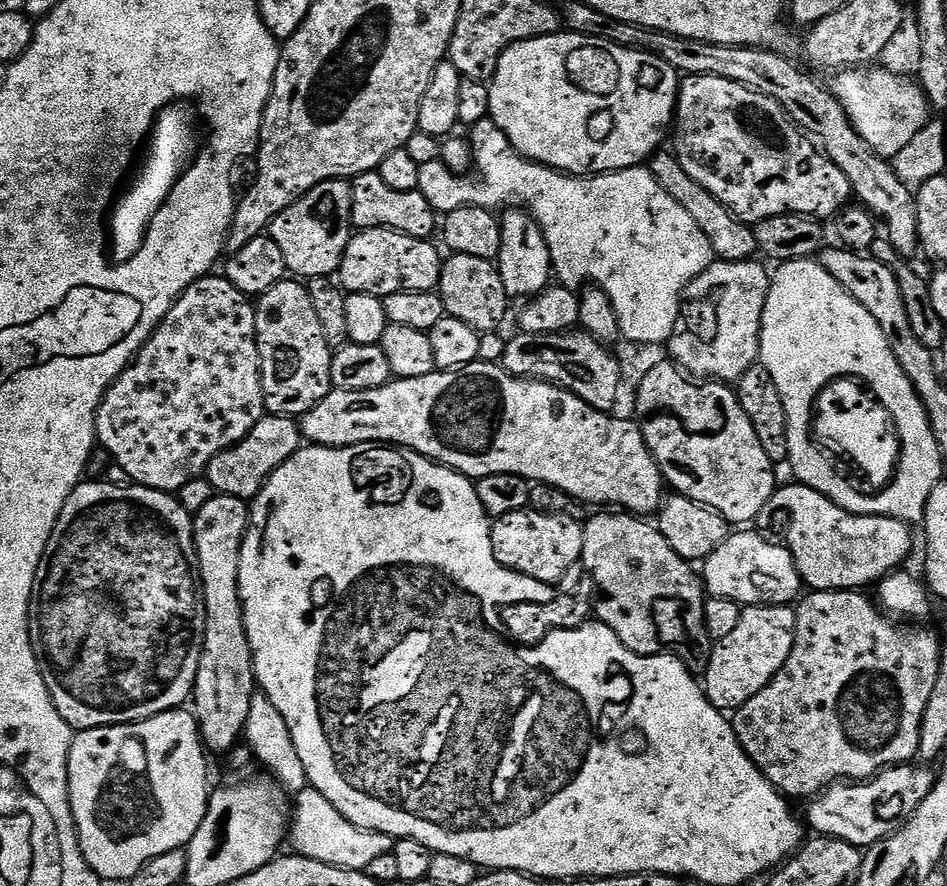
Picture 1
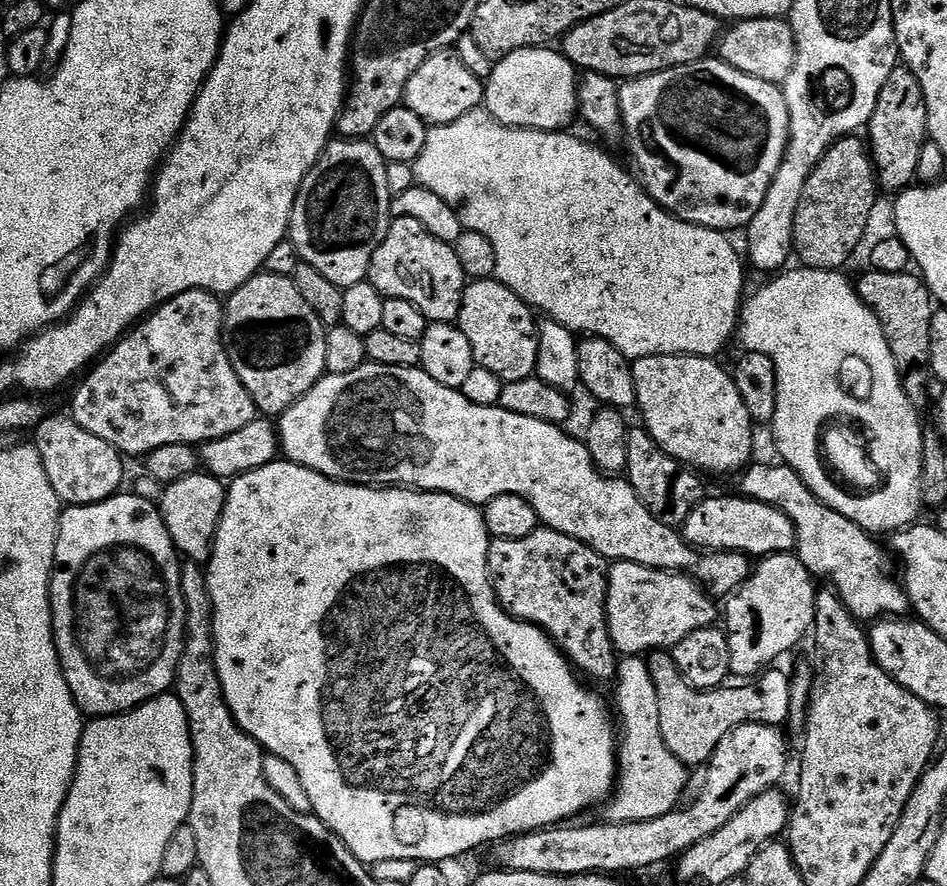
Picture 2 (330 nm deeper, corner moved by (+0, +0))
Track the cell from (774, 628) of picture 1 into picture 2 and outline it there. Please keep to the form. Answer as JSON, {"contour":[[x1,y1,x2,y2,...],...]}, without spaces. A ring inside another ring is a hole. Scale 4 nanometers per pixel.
{"contour":[[780,552,777,556,765,556,760,564,740,584,740,589,728,600,728,605,722,608,722,627,728,637,730,646,730,673,736,678,752,678,775,665,779,656,784,656,800,639,807,637,814,622,814,606,818,584,808,573,806,566,794,554]]}

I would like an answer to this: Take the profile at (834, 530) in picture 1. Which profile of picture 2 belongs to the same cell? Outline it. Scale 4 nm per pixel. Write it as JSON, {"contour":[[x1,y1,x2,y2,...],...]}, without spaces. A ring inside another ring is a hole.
{"contour":[[739,494,709,495,701,504,688,511,682,525,682,535,684,541,696,550,712,548,708,550,716,554,745,552,755,558,777,556,780,552,791,553,796,546,796,531,782,510]]}

